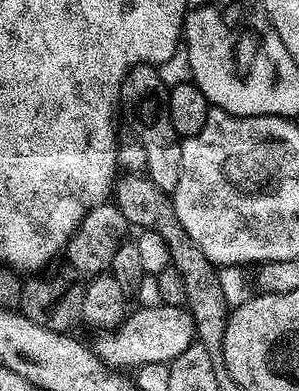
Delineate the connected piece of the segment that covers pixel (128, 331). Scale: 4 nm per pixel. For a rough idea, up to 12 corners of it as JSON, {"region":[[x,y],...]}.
{"region":[[139,307],[93,346],[111,369],[171,364],[196,342],[182,308]]}

